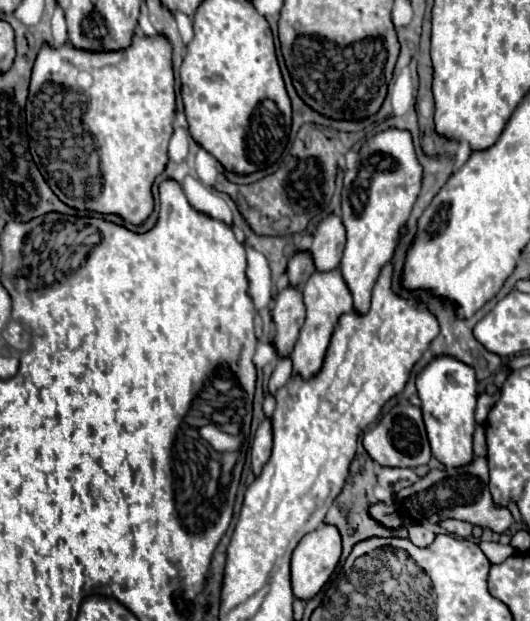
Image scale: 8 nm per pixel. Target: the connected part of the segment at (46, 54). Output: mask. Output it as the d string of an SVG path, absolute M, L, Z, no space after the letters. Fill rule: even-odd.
M136 34L130 48L112 54L84 54L84 50L72 50L72 46L68 44L64 44L62 48L42 46L34 64L30 86L30 98L26 106L30 154L34 156L34 162L52 192L66 206L80 212L86 210L98 214L114 214L134 226L146 222L146 218L154 212L152 186L156 176L160 176L168 164L166 150L174 132L172 124L176 110L176 92L172 50L168 40L164 36L146 38ZM84 74L90 76L88 86L80 82ZM48 84L68 88L68 100L50 98L50 106L54 108L38 108L36 100L42 94L42 88Z

